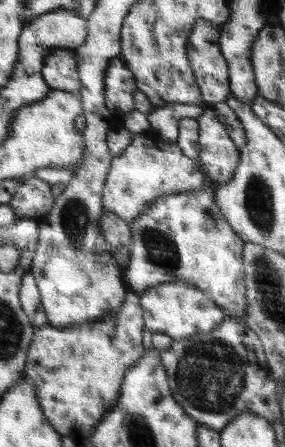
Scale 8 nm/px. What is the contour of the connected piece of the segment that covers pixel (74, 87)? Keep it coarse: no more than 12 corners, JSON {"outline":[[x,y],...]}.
{"outline":[[71,50],[44,60],[51,89],[80,93],[79,66]]}

